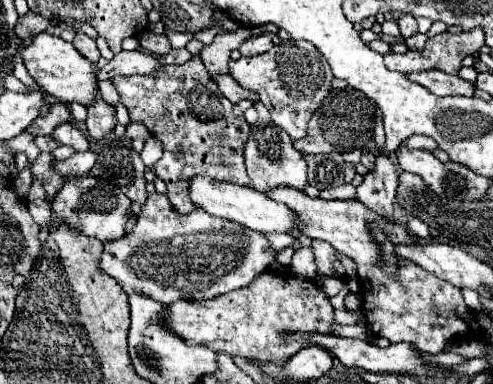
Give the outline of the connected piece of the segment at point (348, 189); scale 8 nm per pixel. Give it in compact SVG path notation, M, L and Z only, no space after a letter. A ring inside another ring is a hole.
M344 183L336 189L326 189L320 193L322 199L356 199L354 195L356 195L356 187L350 183Z

